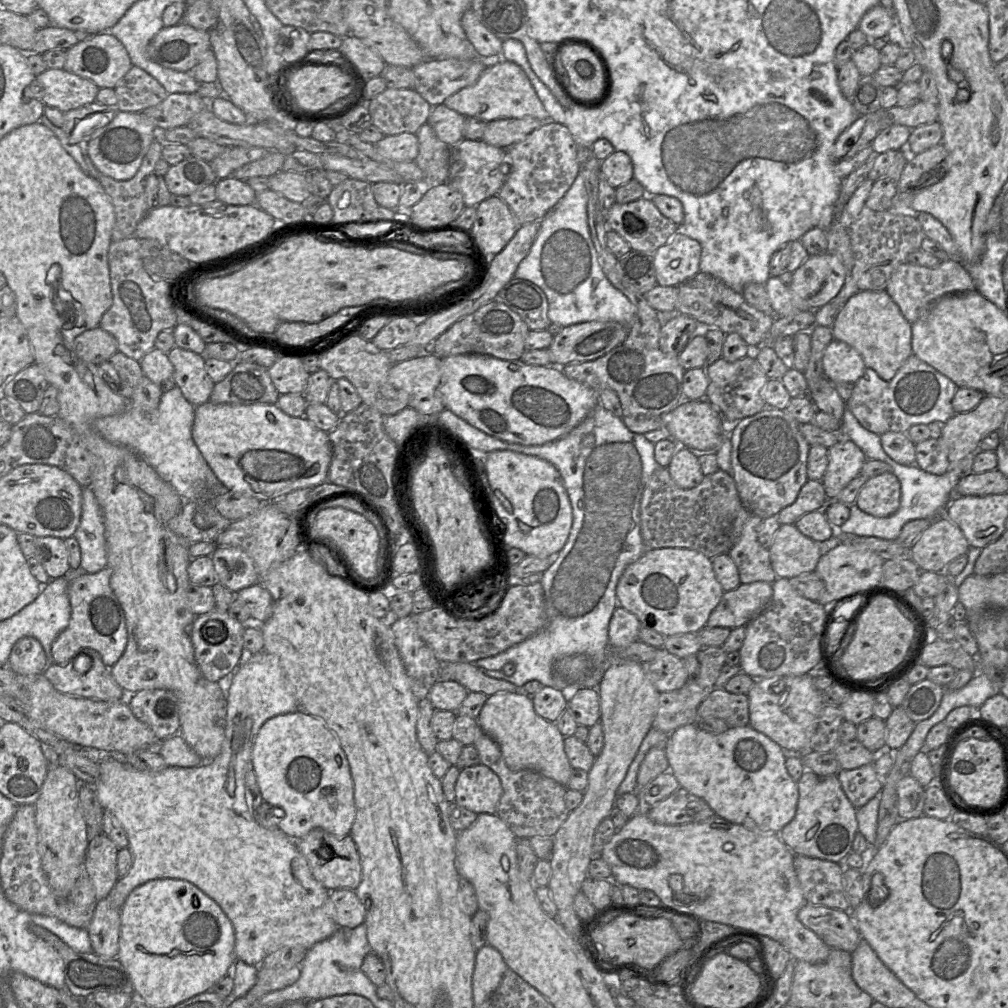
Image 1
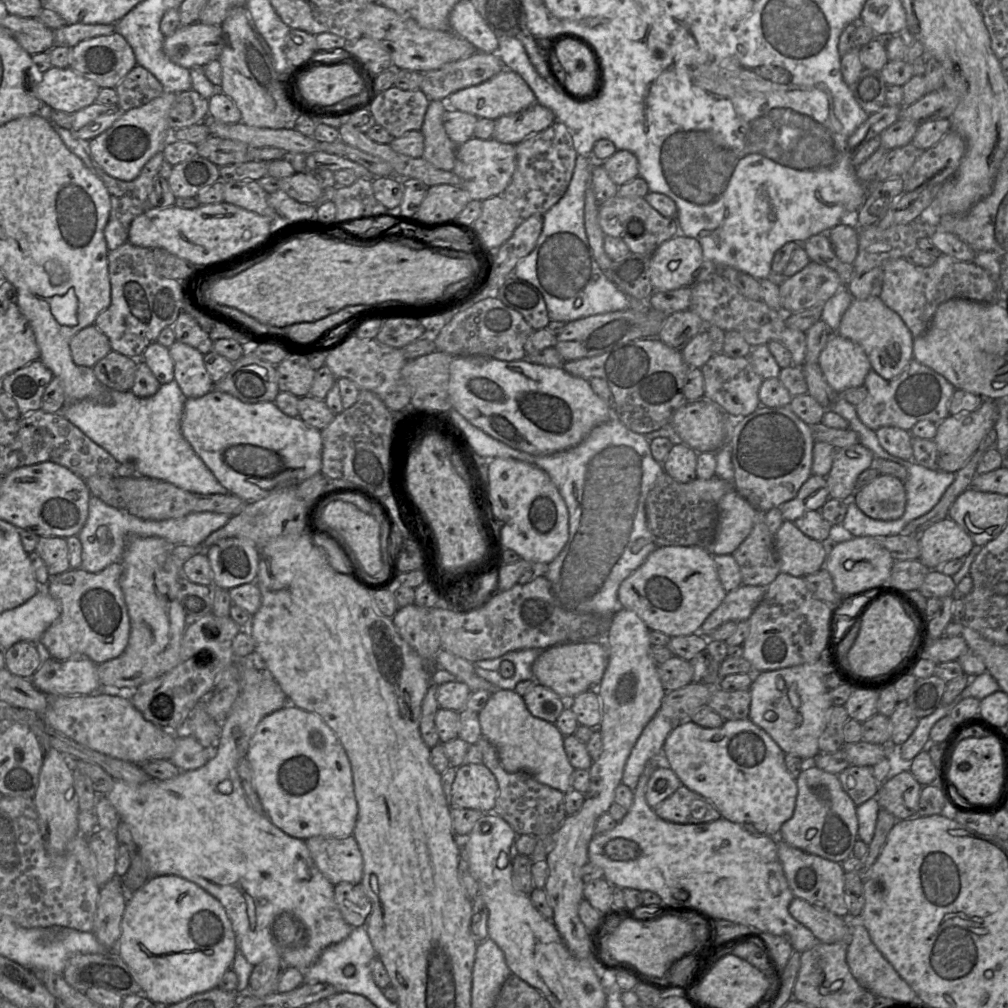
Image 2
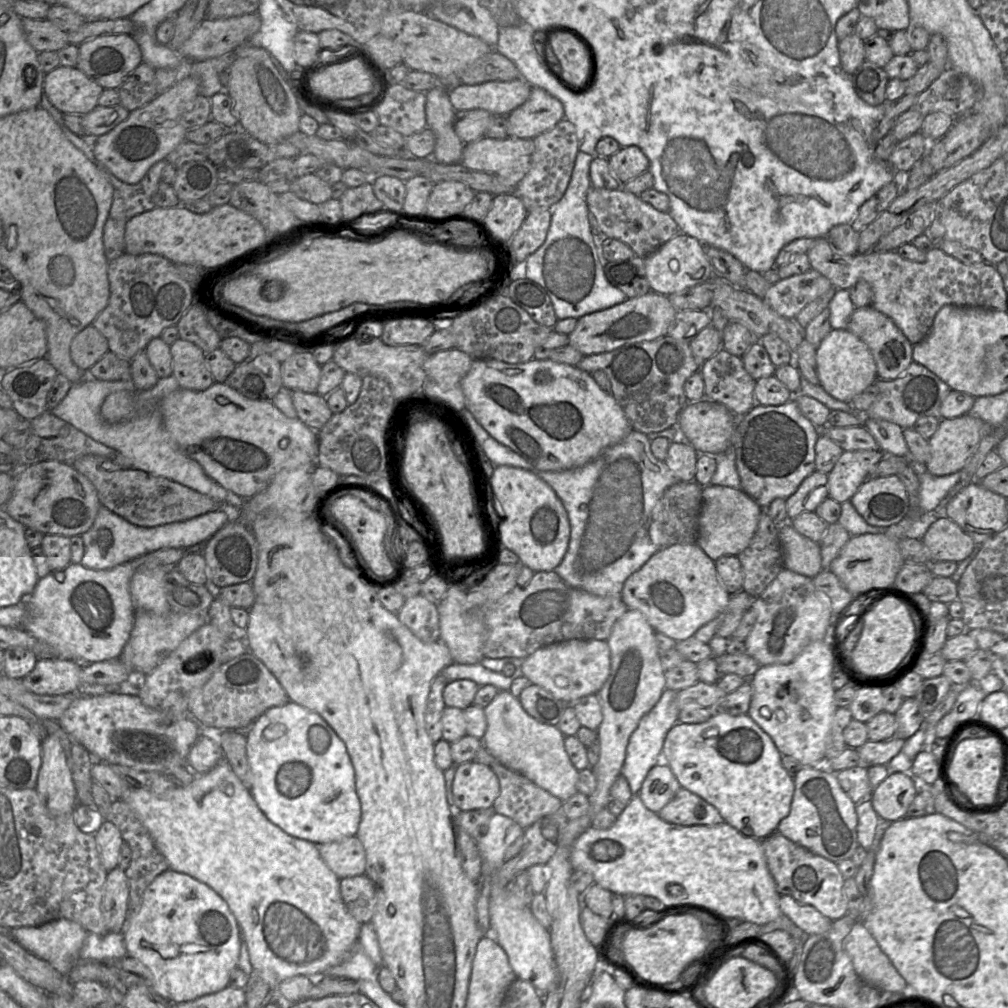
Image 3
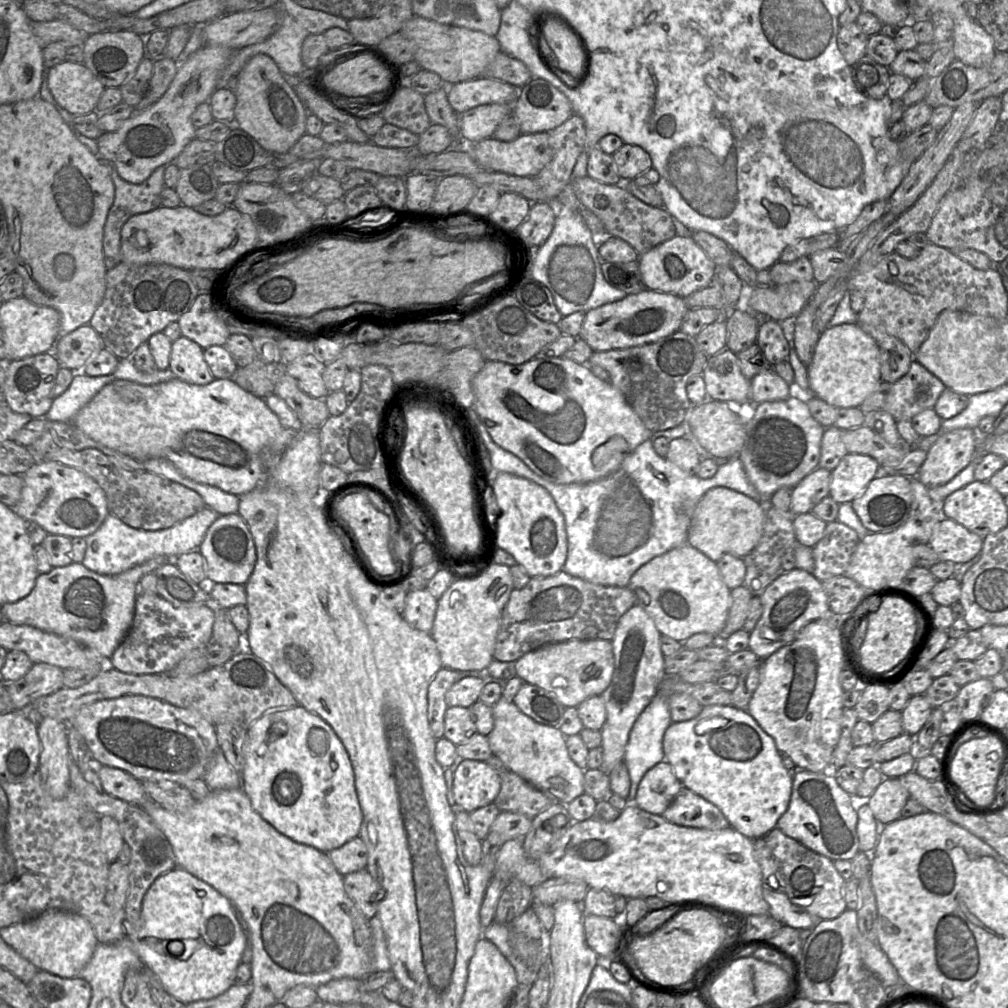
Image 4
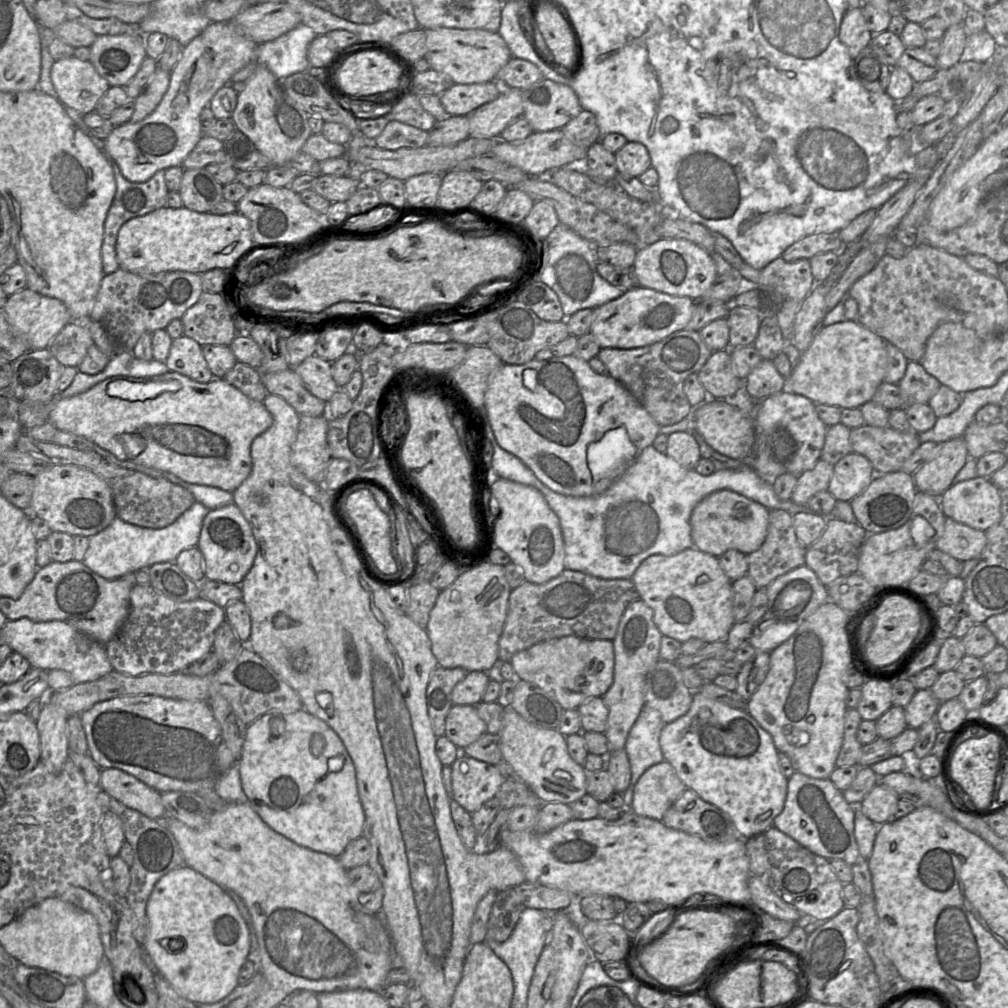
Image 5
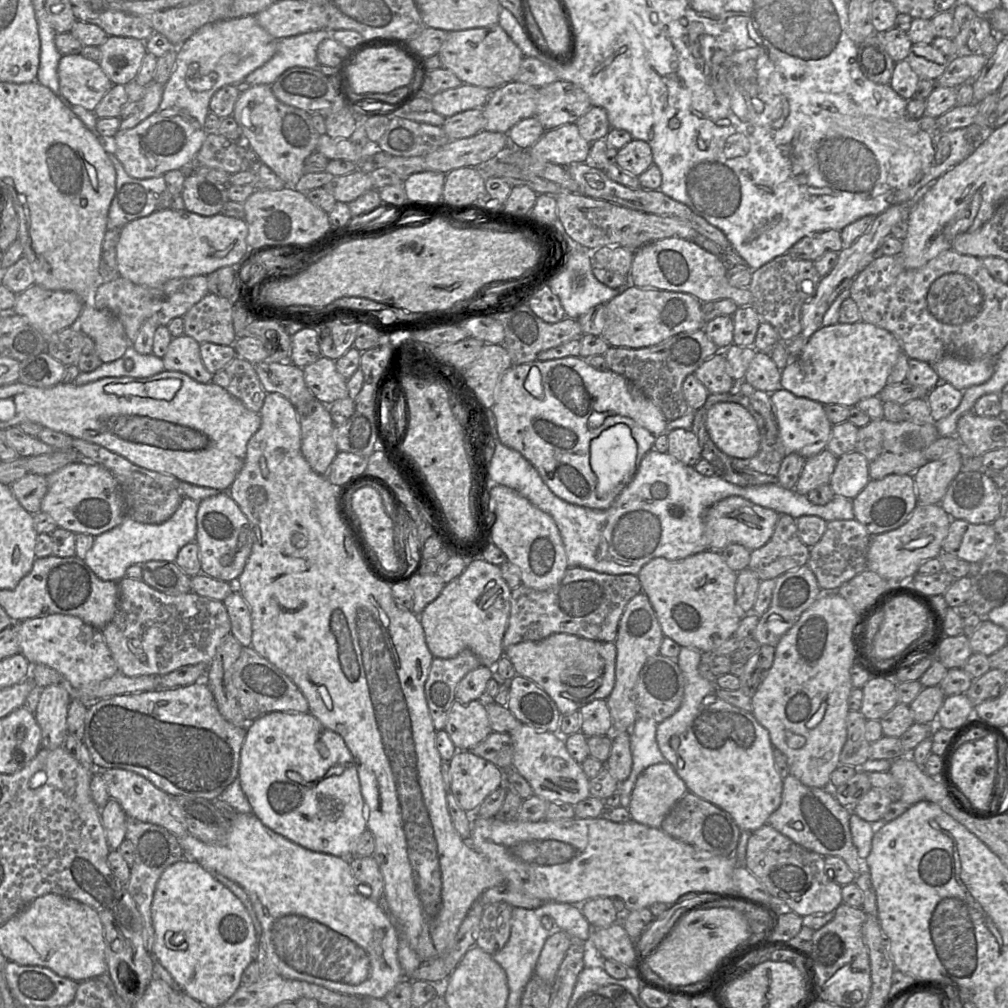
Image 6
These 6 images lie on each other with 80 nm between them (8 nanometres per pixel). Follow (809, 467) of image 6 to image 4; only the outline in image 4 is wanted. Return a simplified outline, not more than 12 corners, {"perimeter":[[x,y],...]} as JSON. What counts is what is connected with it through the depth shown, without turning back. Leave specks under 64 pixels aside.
{"perimeter":[[818,467],[791,494],[791,514],[811,512],[830,494],[831,471]]}

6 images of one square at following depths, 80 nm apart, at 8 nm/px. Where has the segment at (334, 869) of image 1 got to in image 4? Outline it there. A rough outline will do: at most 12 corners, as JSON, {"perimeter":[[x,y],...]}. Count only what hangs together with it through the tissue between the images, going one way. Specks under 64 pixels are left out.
{"perimeter":[[359,836],[327,853],[342,876],[365,869]]}

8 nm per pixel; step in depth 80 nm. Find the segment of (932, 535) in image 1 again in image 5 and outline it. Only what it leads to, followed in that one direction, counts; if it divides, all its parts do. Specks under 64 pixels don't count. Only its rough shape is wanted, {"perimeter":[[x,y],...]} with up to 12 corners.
{"perimeter":[[946,518],[935,548],[961,562],[979,558],[985,531]]}

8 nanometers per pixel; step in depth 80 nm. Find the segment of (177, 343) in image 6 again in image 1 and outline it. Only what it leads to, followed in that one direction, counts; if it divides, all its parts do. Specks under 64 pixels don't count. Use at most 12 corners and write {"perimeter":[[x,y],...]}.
{"perimeter":[[174,346],[174,380],[194,406],[210,401],[215,382],[205,356]]}

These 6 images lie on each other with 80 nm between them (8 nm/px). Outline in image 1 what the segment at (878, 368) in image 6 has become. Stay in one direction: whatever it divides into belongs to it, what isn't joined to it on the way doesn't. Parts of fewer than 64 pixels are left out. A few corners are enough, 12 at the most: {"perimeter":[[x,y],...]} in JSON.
{"perimeter":[[834,339],[823,355],[823,376],[855,383],[866,369],[862,356]]}

